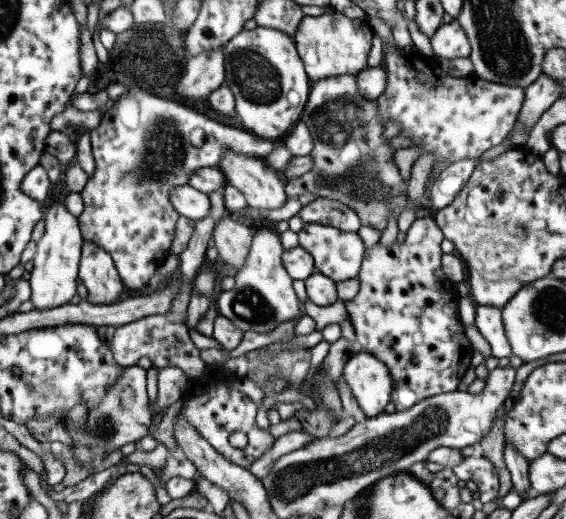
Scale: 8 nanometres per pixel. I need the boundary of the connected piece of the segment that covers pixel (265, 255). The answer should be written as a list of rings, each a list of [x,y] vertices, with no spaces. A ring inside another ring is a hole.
[[[271,229],[253,230],[250,248],[242,269],[236,273],[232,291],[221,291],[215,311],[238,329],[265,333],[283,321],[298,316],[298,299],[292,289],[292,279],[282,266],[283,249],[280,239]]]

